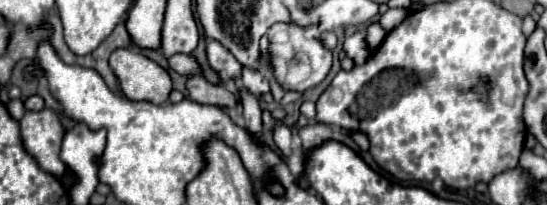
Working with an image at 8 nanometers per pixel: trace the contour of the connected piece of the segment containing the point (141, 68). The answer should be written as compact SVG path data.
M114 49L110 55L110 67L120 81L122 93L130 101L150 101L162 105L168 101L168 95L171 103L179 103L185 98L181 92L172 91L168 71L136 49Z

